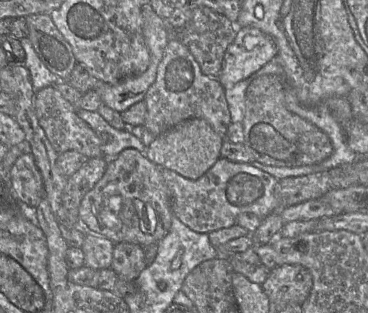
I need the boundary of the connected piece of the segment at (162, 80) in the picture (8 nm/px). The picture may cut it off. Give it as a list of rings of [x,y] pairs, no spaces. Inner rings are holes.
[[[171,36],[164,50],[163,58],[159,63],[156,79],[149,87],[144,98],[147,113],[143,125],[154,137],[157,137],[182,121],[199,118],[208,122],[218,134],[225,137],[231,124],[225,91],[225,88],[217,78],[211,78],[201,71],[200,65],[188,48],[175,36]]]

